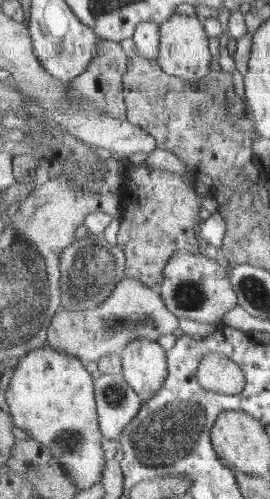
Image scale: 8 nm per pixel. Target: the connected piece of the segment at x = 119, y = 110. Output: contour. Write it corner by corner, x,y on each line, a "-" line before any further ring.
103,39
89,68
69,84
70,92
83,94
83,97
87,97
97,109
105,111
109,117
126,120
127,104
123,96
123,76
127,72
127,58
123,52
123,46
119,46
119,43
115,41

